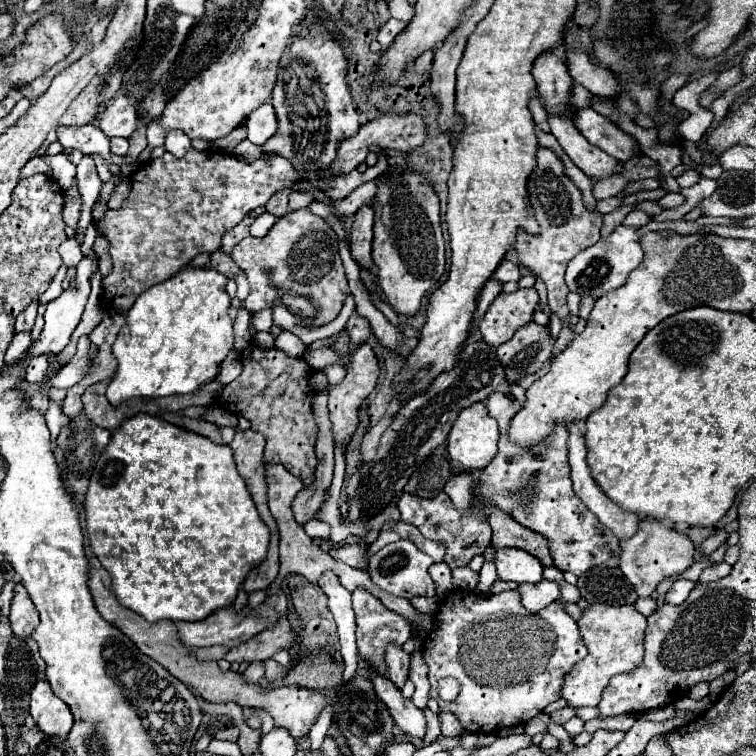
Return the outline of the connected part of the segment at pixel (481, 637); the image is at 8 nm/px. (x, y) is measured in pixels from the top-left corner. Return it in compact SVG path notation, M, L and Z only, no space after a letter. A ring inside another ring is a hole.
M454 589L454 591L450 591L450 593L442 599L440 609L438 609L438 613L436 613L436 619L438 619L438 627L432 629L432 633L426 637L426 641L424 641L424 645L422 645L424 661L426 661L428 667L430 667L430 673L428 673L430 685L432 685L430 695L440 703L440 709L442 709L442 711L454 713L454 715L458 717L460 725L462 725L466 731L470 731L470 733L494 733L494 731L504 729L504 727L522 725L522 723L530 721L532 717L536 717L538 713L542 713L542 711L546 709L546 705L550 705L552 701L556 701L556 699L560 697L560 689L562 689L564 677L566 677L566 673L572 669L572 665L574 665L576 661L584 659L586 653L588 653L588 651L586 651L586 645L584 645L584 641L582 641L582 637L580 637L580 631L578 631L576 621L566 613L566 609L564 609L562 603L554 601L554 603L550 603L548 607L540 609L538 613L530 613L530 611L522 605L518 591L502 591L502 593L498 593L498 595L478 595L478 593L474 593L474 591ZM442 677L456 677L456 679L460 681L460 685L462 685L460 695L458 695L458 699L456 699L454 703L446 703L446 701L442 701L442 699L438 697L438 681L440 681Z

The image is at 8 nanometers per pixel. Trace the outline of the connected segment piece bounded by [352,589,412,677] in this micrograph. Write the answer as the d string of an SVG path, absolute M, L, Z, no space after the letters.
M356 589L352 593L352 607L354 607L354 613L356 613L356 645L358 645L358 657L362 661L368 663L368 667L374 671L374 673L380 673L384 677L388 677L388 669L386 669L386 661L384 661L384 651L386 651L386 645L398 645L402 647L410 637L412 637L412 627L410 623L386 609L372 593L364 591L364 589Z

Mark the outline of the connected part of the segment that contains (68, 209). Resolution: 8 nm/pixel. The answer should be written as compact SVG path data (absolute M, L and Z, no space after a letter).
M76 181L74 185L64 193L64 223L74 227L76 229L76 223L78 223L78 217L80 217L80 195L78 195L78 189L76 189Z

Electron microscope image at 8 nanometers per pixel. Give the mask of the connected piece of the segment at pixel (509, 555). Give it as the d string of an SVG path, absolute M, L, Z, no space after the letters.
M496 549L494 563L502 581L538 583L542 579L542 563L522 549Z

